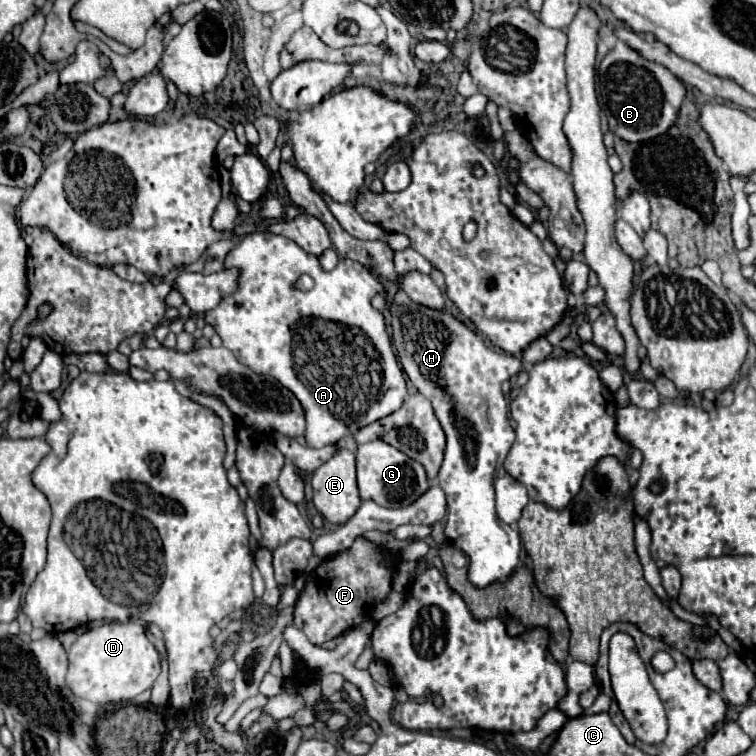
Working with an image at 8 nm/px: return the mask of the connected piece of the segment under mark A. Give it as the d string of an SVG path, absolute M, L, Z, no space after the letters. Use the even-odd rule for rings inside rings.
M264 231L264 233L250 233L250 235L246 235L246 237L226 255L226 259L224 259L224 269L232 269L232 267L238 269L238 289L236 289L234 293L222 297L222 301L220 301L214 309L210 309L210 311L206 313L206 323L210 323L210 325L214 327L214 331L222 337L224 347L230 349L242 365L250 367L250 369L252 369L254 373L258 373L258 375L270 375L270 377L274 377L280 385L284 385L288 391L292 391L292 393L298 397L298 401L302 403L302 409L304 409L304 413L306 413L306 435L304 435L304 437L306 437L306 443L308 443L310 447L326 447L326 445L332 445L332 443L340 441L342 437L352 435L352 433L356 433L358 429L362 429L362 427L366 427L366 425L370 425L370 423L374 423L374 421L378 421L378 419L382 419L382 417L386 417L386 415L390 415L390 413L394 413L394 411L398 411L398 409L402 407L402 401L404 401L404 397L406 397L404 373L402 373L402 369L400 369L400 365L398 365L398 361L396 361L394 351L392 351L392 343L390 343L390 337L388 337L388 333L386 333L384 315L372 307L374 295L378 295L380 291L384 291L384 285L380 283L380 279L378 279L370 269L366 269L366 267L364 267L362 263L358 263L358 261L340 259L338 265L336 265L332 271L324 271L324 269L320 267L320 263L318 263L318 257L306 253L306 251L304 251L300 245L296 245L292 239L282 239L280 235L270 235L270 233L266 233L266 231ZM304 273L310 275L310 277L314 279L314 289L310 289L310 291L306 291L306 293L304 293L304 291L296 291L296 289L292 287L292 283L296 281L296 277L300 277L300 275L304 275Z

